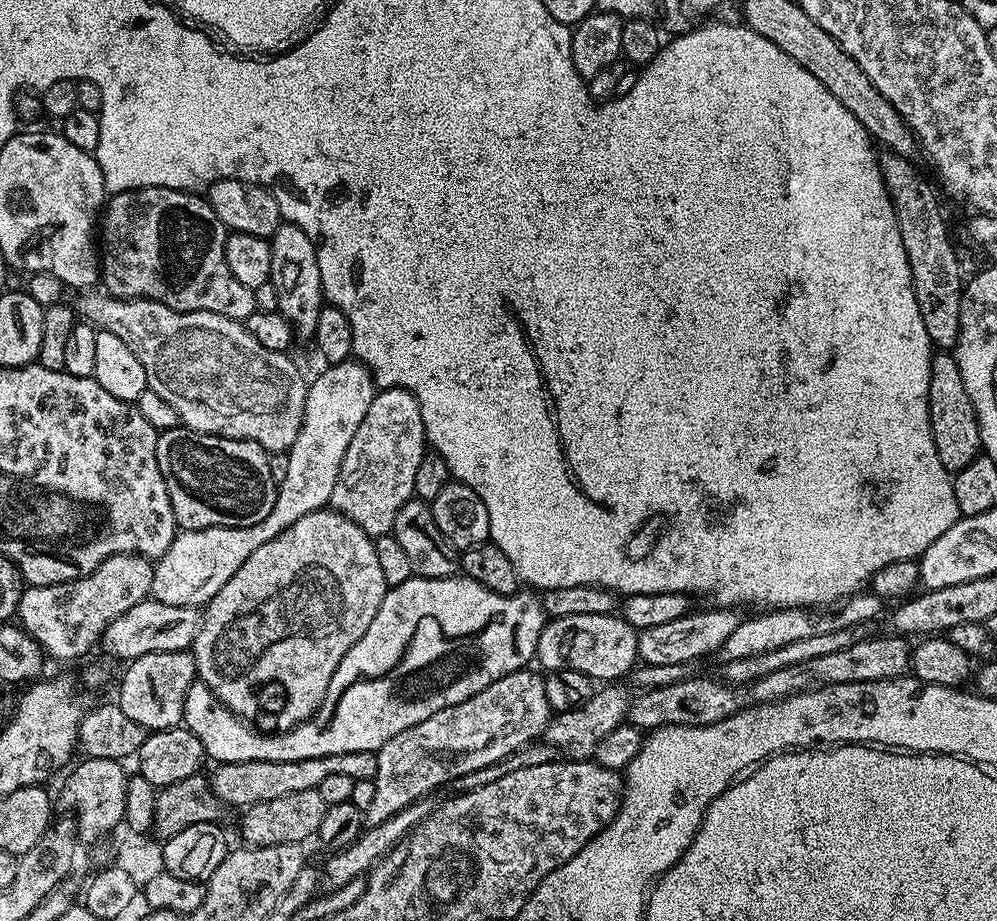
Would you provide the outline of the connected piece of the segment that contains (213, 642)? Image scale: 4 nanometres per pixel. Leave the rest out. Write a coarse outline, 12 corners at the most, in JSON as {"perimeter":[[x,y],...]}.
{"perimeter":[[322,507],[203,609],[198,679],[261,732],[320,709],[388,593]]}

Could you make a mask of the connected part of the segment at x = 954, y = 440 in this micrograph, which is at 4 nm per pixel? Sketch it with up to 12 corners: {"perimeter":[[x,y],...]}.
{"perimeter":[[932,357],[928,417],[949,474],[981,455],[956,357]]}

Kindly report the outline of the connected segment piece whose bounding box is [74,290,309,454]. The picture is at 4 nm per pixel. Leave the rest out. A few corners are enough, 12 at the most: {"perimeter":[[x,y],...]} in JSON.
{"perimeter":[[104,290],[138,354],[183,427],[287,452],[309,381],[241,321]]}

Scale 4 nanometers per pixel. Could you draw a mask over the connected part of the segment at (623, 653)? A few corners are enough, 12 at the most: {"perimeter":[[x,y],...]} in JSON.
{"perimeter":[[616,614],[552,618],[541,669],[616,682],[637,663],[638,632]]}

